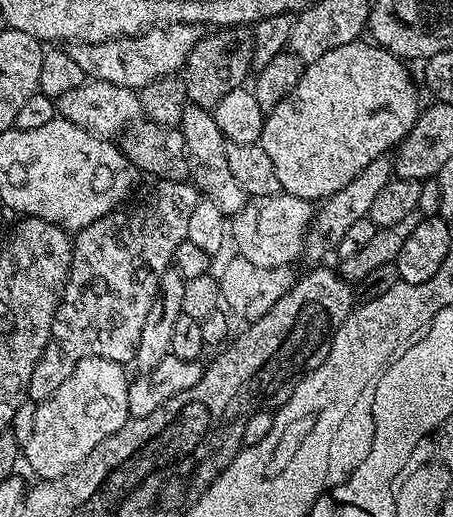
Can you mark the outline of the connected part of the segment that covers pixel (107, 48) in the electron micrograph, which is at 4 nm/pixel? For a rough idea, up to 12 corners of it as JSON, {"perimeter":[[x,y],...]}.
{"perimeter":[[155,26],[70,47],[81,72],[138,91],[182,71],[205,33]]}

